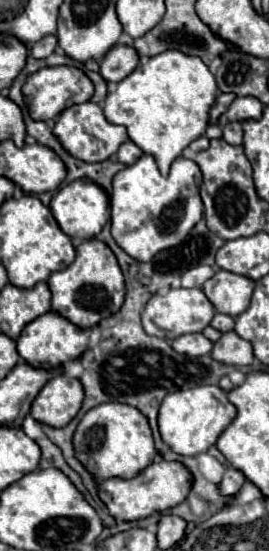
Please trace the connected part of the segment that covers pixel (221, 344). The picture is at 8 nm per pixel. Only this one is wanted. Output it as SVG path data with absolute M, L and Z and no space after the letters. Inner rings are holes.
M235 331L223 333L217 343L213 343L211 357L223 365L251 365L253 363L253 347L249 341L241 339Z

